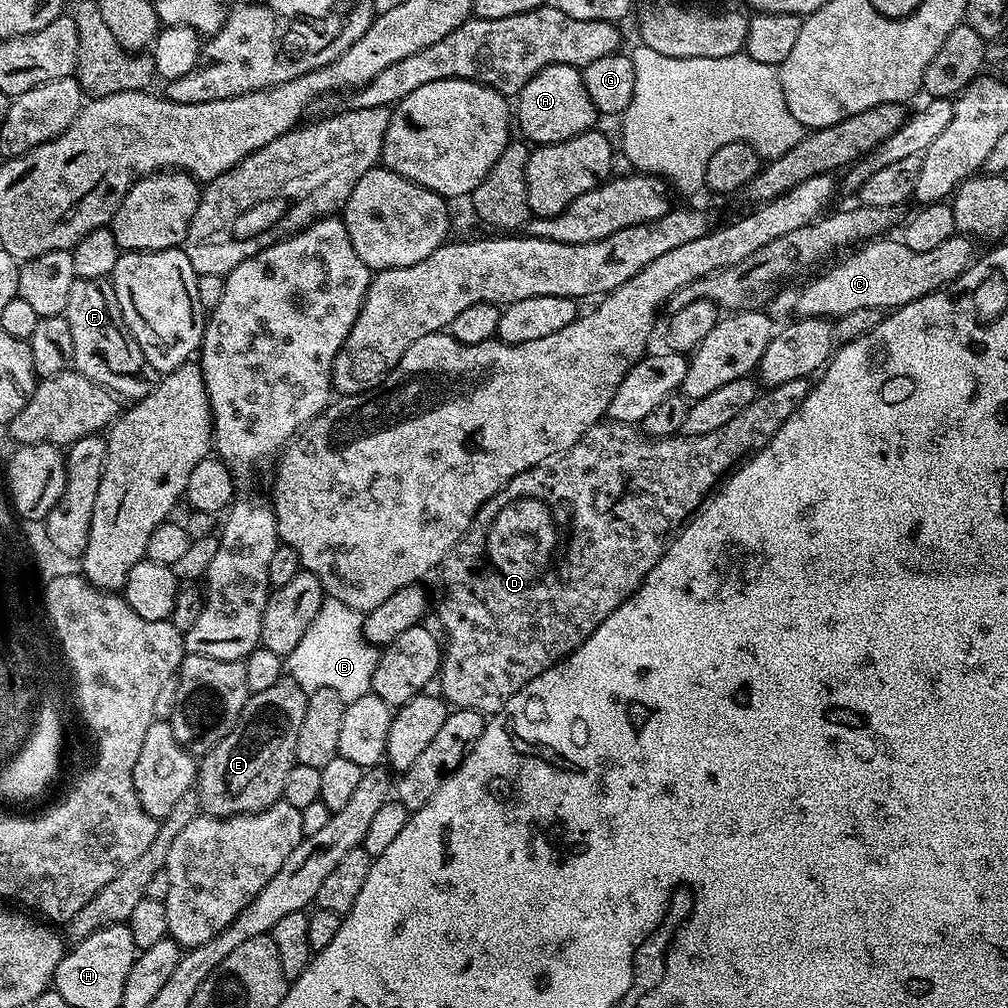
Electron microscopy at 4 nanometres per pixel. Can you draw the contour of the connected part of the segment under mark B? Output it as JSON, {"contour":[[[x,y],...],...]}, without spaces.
{"contour":[[[326,598],[298,641],[298,646],[286,658],[286,672],[302,686],[306,693],[314,690],[334,690],[338,698],[346,702],[369,695],[372,690],[372,675],[378,659],[377,645],[364,639],[365,613],[354,610],[342,602]]]}

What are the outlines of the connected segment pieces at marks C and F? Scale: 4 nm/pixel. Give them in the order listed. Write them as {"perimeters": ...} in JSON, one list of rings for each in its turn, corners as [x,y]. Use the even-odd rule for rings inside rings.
{"perimeters":[[[[964,234],[951,236],[936,249],[925,253],[910,249],[901,239],[888,239],[884,236],[867,241],[833,268],[825,267],[821,276],[813,275],[813,280],[801,290],[796,300],[795,315],[836,319],[863,307],[895,310],[951,285],[974,260],[973,241]]],[[[76,279],[74,286],[70,286],[70,302],[66,302],[64,316],[70,326],[70,338],[74,341],[72,363],[75,371],[108,389],[113,396],[125,396],[128,402],[138,401],[152,392],[158,373],[150,362],[146,362],[138,342],[130,334],[111,279]]]]}

